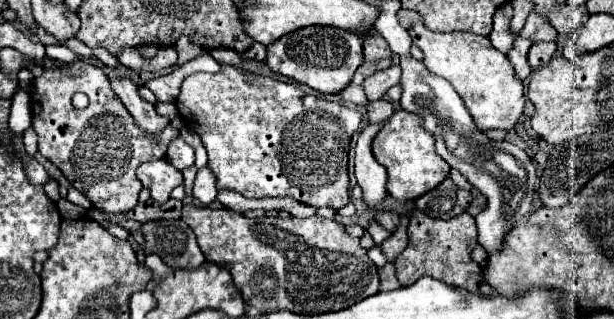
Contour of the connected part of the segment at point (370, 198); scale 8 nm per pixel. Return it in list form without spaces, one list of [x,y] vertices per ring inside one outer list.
[[[368,123],[356,143],[356,179],[364,191],[364,201],[380,209],[386,193],[386,169],[376,161],[372,153],[372,141],[384,123]]]

